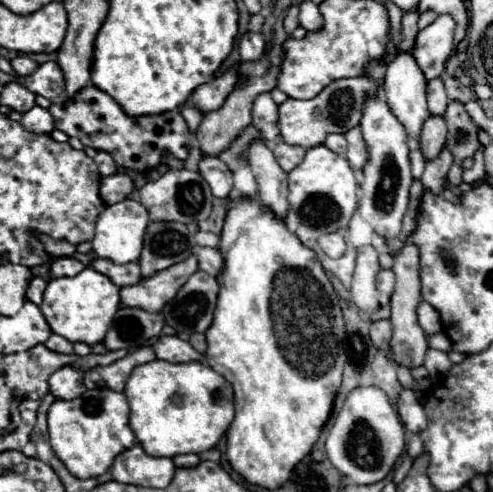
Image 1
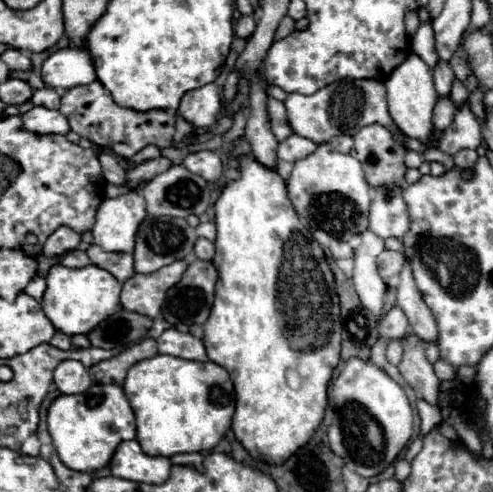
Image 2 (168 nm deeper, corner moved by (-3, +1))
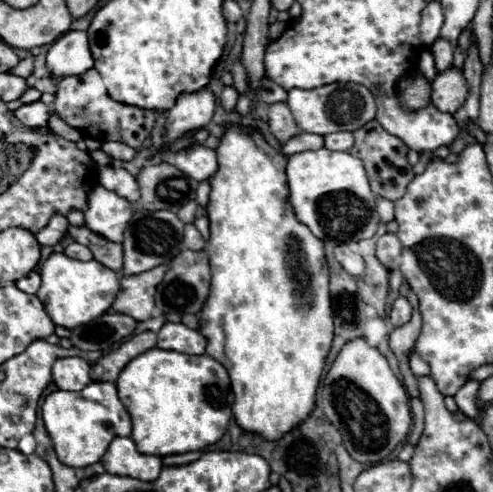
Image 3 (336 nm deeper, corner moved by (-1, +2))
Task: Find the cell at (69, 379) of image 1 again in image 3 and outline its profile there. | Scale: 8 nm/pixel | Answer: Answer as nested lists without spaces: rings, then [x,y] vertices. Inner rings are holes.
[[[80,357],[56,359],[52,365],[52,377],[58,389],[80,391],[90,383],[90,363]]]

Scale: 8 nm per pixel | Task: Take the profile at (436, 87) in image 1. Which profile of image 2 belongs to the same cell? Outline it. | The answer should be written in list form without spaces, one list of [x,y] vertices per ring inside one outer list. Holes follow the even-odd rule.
[[[438,60],[438,64],[434,66],[434,84],[436,84],[438,96],[448,96],[450,94],[452,80],[454,80],[454,72],[452,72],[450,64],[446,60]]]

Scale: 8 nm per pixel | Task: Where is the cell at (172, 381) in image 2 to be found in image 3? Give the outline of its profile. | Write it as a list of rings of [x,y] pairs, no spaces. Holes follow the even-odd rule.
[[[154,347],[124,367],[116,387],[132,417],[132,441],[144,455],[204,451],[226,433],[232,419],[234,395],[228,371],[208,355],[184,355]]]

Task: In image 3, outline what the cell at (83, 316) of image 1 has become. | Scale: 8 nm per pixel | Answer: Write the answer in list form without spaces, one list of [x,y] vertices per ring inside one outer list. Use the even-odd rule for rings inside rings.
[[[52,253],[44,261],[40,275],[42,275],[42,285],[36,295],[42,301],[44,311],[50,315],[54,325],[60,325],[66,329],[88,325],[96,317],[104,315],[112,307],[116,293],[120,291],[118,273],[110,271],[108,267],[100,265],[94,259],[82,263],[82,261],[66,257],[64,253]]]

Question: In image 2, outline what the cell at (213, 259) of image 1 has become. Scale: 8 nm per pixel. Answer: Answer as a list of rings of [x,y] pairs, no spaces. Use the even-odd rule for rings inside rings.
[[[198,238],[196,244],[194,244],[194,254],[200,260],[212,260],[214,258],[214,244],[206,238]]]

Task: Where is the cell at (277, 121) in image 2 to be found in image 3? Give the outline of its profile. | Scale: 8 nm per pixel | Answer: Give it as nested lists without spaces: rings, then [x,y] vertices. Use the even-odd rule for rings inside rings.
[[[272,103],[270,105],[270,109],[268,109],[268,125],[270,125],[272,135],[280,143],[284,143],[290,137],[294,137],[294,135],[300,133],[300,129],[296,127],[294,117],[292,117],[292,113],[290,113],[290,109],[288,109],[286,103]]]

